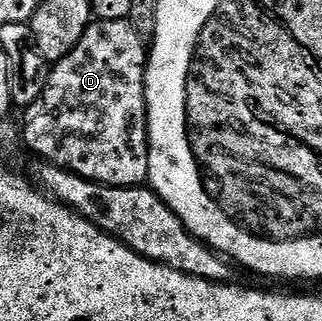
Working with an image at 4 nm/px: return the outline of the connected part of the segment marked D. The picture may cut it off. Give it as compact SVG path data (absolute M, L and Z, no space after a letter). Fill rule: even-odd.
M127 19L101 20L89 24L82 34L78 46L66 54L57 64L51 65L46 76L46 83L40 93L40 97L23 113L24 116L24 140L32 152L37 152L42 159L48 160L49 165L62 168L66 172L72 172L84 180L90 180L94 184L106 184L109 188L135 188L143 185L148 179L148 107L146 106L146 74L144 69L148 67L149 49L146 42L139 37L138 30Z

